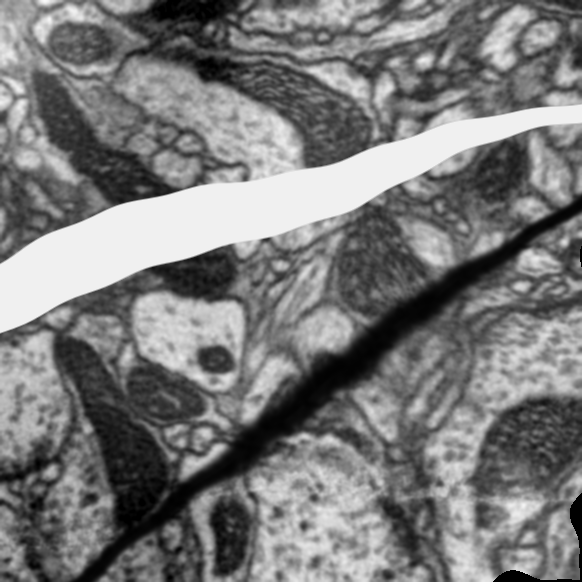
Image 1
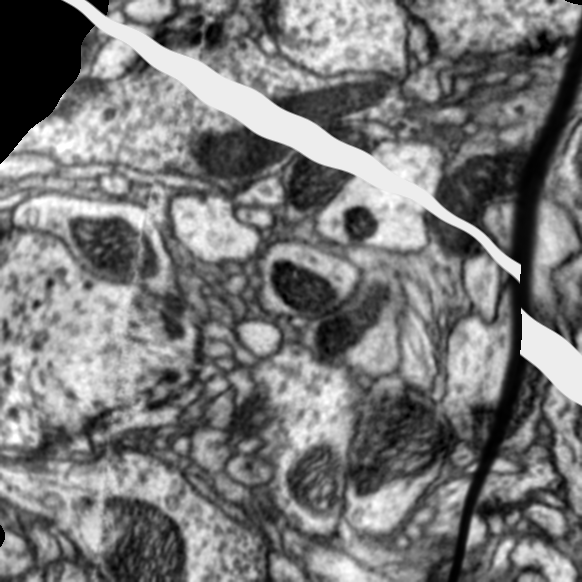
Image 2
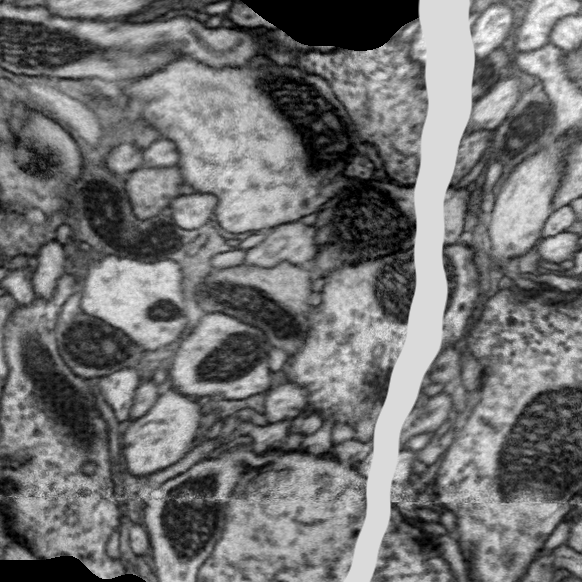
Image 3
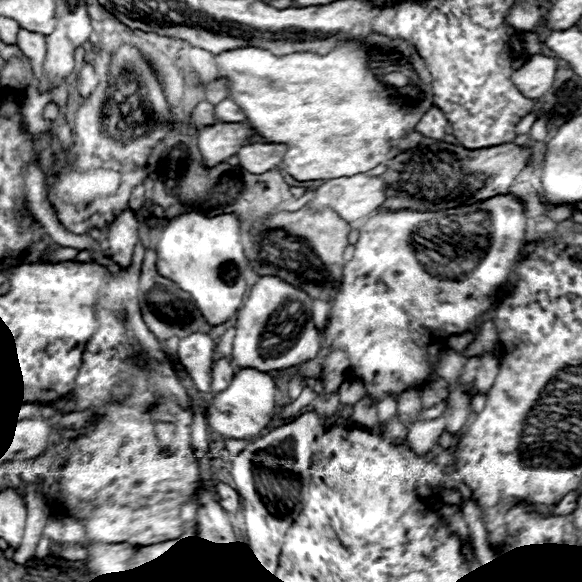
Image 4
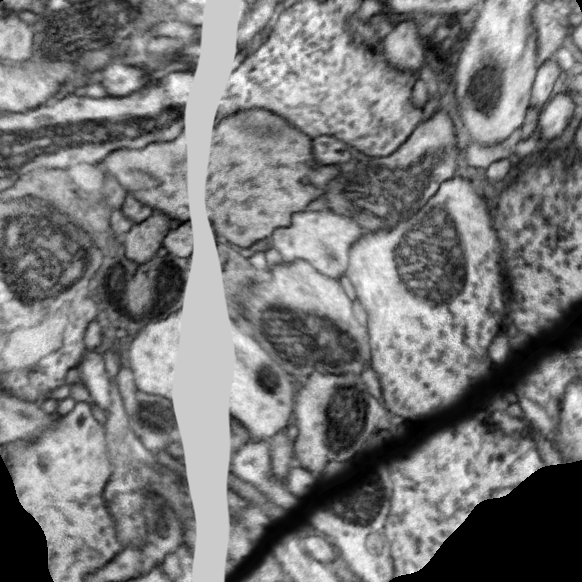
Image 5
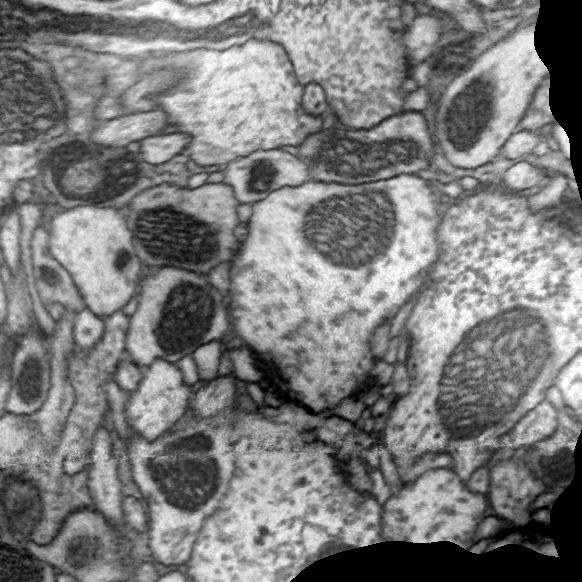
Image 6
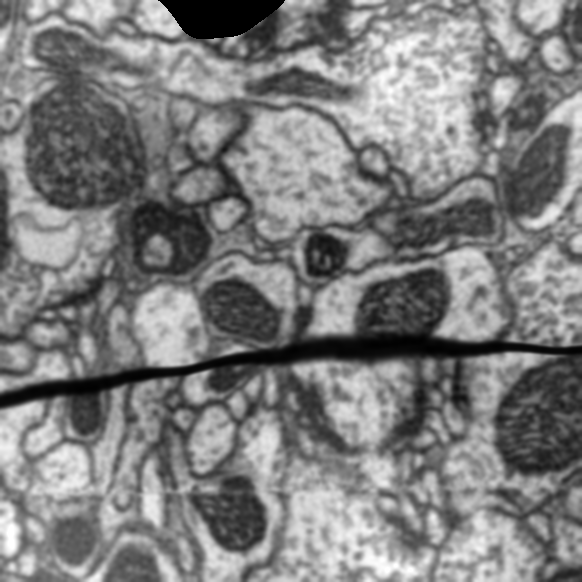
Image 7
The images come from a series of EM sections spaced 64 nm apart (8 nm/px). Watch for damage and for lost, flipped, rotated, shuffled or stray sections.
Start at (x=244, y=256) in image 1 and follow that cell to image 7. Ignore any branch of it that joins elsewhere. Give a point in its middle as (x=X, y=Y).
(x=223, y=214)

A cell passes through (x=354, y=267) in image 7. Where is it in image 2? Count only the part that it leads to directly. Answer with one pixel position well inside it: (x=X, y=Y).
(x=419, y=366)

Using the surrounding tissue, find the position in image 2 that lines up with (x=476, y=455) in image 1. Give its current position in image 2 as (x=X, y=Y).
(x=139, y=498)

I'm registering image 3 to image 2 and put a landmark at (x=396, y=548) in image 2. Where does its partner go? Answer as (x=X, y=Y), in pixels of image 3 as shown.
(x=473, y=194)

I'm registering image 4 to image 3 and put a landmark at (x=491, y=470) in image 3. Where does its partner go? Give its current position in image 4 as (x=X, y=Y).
(x=509, y=440)

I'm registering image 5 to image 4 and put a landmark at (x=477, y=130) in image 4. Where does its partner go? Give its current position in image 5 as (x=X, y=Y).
(x=379, y=135)

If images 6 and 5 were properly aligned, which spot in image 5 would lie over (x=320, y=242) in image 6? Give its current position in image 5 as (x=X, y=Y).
(x=415, y=293)

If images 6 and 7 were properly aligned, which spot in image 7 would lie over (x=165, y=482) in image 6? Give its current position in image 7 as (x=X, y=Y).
(x=213, y=519)

